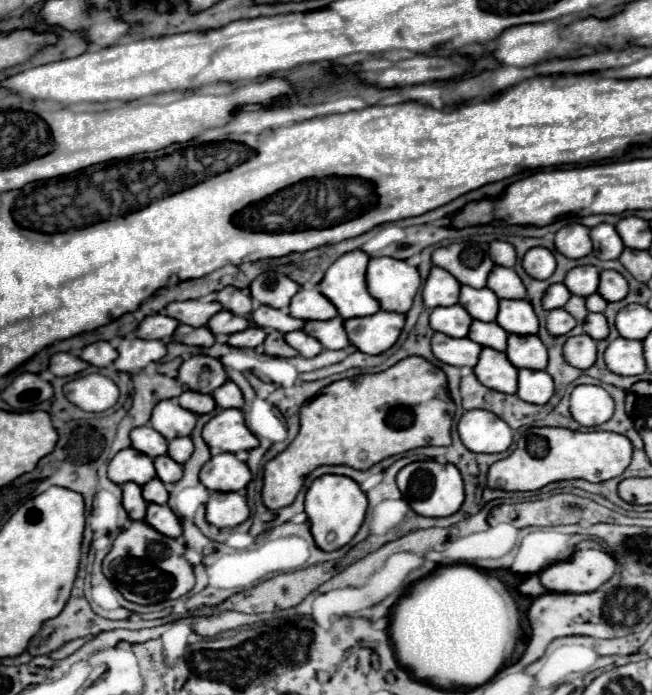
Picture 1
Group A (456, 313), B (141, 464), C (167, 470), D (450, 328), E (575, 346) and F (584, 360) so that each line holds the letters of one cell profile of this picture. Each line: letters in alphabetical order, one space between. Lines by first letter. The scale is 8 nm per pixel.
A D
B
C
E F

